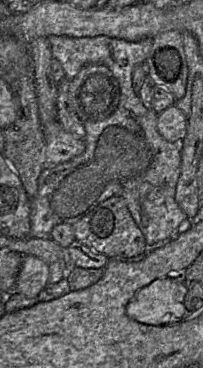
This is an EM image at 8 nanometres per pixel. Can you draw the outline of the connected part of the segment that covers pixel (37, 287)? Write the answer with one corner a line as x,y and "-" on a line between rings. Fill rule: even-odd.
23,255
16,281
16,292
34,298
49,284
49,277
48,263
34,255

